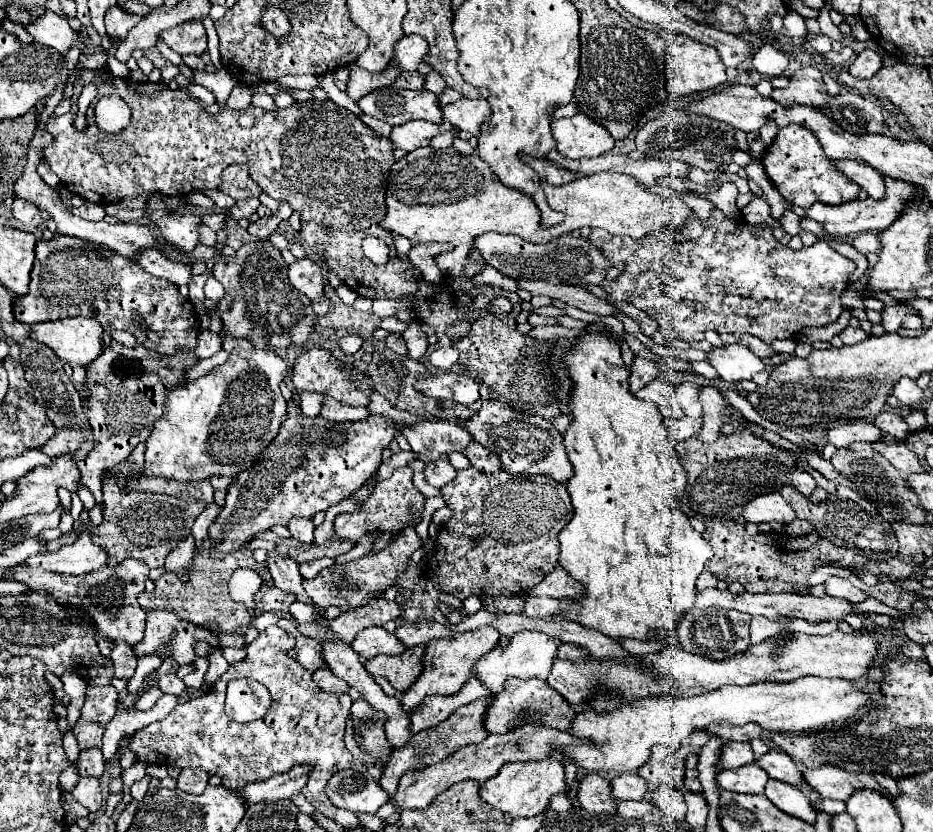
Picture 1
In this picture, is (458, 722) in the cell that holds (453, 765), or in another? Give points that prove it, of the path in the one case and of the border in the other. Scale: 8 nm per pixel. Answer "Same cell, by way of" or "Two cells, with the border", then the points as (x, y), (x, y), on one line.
Two cells, with the border (414, 771), (439, 763), (440, 760), (445, 760), (450, 754), (453, 754), (454, 750), (458, 750), (458, 748), (471, 743), (480, 743), (490, 734)

